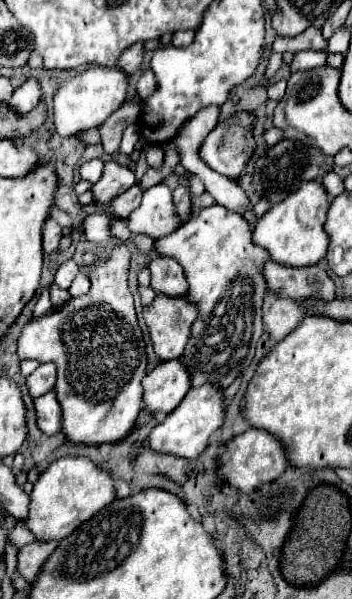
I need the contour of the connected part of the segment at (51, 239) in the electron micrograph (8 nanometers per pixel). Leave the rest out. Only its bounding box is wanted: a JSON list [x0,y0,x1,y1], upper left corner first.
[42,218,62,254]

